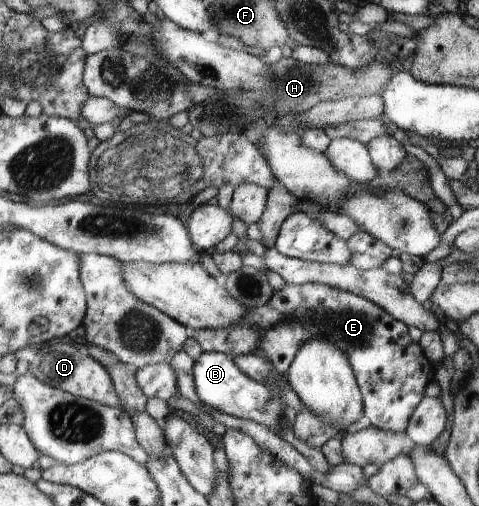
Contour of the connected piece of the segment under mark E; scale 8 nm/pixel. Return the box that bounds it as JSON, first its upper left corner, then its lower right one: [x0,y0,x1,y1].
[193,284,434,432]

